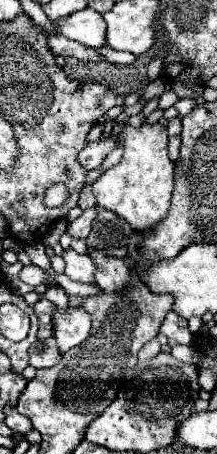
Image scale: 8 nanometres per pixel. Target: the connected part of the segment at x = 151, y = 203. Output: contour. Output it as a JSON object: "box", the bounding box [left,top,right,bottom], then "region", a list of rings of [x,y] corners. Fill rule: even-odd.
{"box":[93,122,173,230],"region":[[[143,122],[139,128],[123,124],[119,132],[123,140],[123,158],[113,168],[105,170],[93,182],[93,194],[97,204],[105,210],[115,212],[123,220],[131,224],[135,230],[153,228],[157,220],[167,216],[171,192],[173,192],[173,162],[169,160],[167,152],[167,128],[161,124],[147,124]]]}

